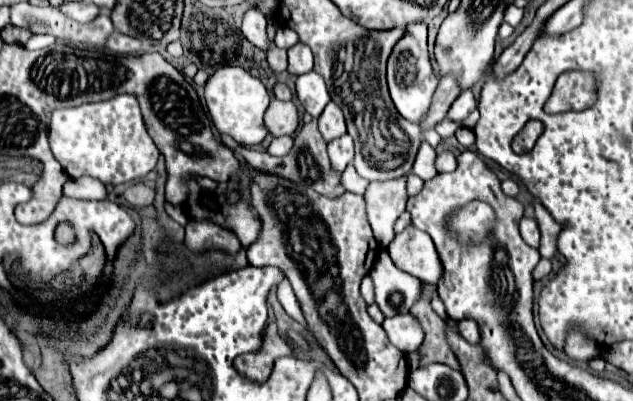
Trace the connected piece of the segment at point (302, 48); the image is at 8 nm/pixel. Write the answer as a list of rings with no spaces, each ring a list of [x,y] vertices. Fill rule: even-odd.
[[[298,42],[296,46],[292,46],[288,50],[288,72],[290,74],[306,74],[314,68],[314,58],[312,58],[312,52],[306,44]]]

